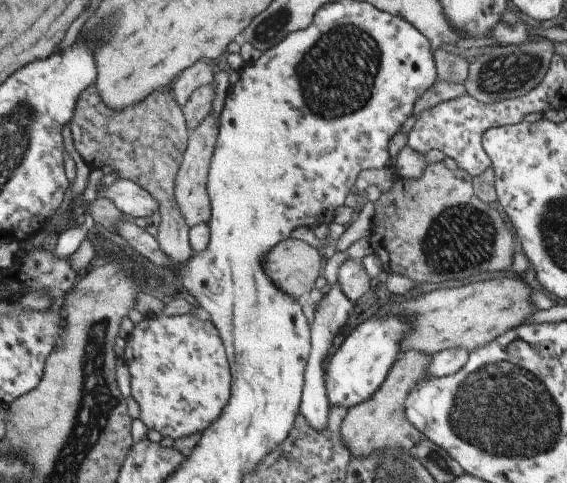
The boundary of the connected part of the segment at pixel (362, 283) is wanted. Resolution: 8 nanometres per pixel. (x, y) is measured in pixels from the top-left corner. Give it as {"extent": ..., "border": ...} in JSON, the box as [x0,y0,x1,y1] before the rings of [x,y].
{"extent":[337,258,371,303],"border":[[[348,258],[339,267],[337,284],[340,291],[353,303],[357,303],[371,287],[370,276],[361,262]]]}

